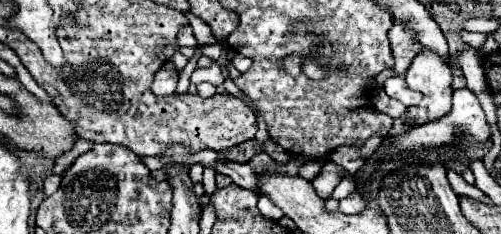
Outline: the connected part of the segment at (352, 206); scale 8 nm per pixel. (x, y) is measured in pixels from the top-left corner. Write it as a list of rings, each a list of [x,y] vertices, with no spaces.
[[[352,193],[350,197],[340,201],[340,211],[346,215],[356,215],[356,213],[362,213],[364,209],[366,209],[366,201],[358,193]]]

